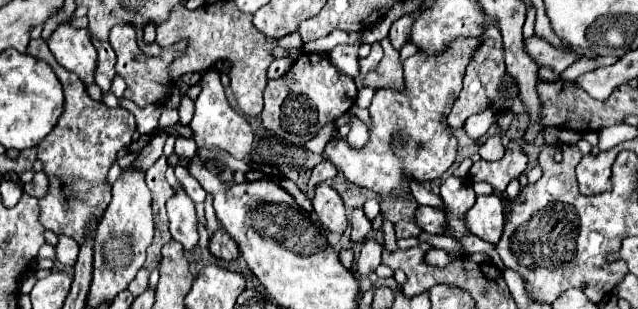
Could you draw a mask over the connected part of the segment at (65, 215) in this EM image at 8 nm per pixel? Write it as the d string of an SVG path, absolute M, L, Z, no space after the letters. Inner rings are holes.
M43 39L31 41L27 53L53 67L65 93L65 107L57 127L53 127L53 131L39 143L39 159L49 177L49 195L41 199L41 225L51 229L55 235L63 233L73 237L77 243L83 243L89 225L103 215L111 201L111 187L105 181L107 171L117 161L119 149L131 143L135 117L123 107L109 109L107 105L93 101L81 79L71 71L65 71L65 67L53 59L53 53Z

